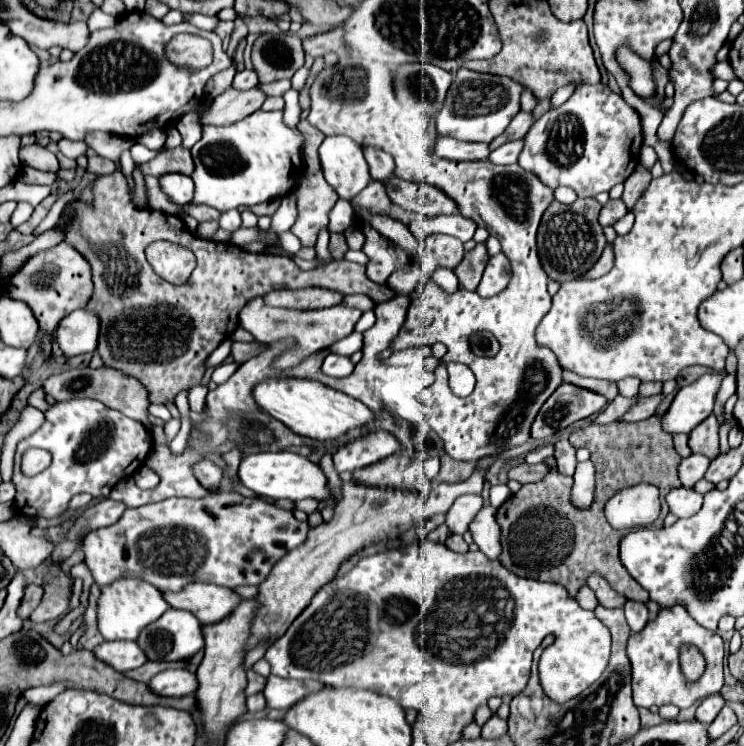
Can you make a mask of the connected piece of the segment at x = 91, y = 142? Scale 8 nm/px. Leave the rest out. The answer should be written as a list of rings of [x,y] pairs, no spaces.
[[[88,132],[84,136],[84,142],[88,144],[88,148],[92,148],[96,154],[104,156],[104,158],[118,158],[122,154],[124,148],[130,148],[134,144],[134,140],[130,138],[122,138],[116,134],[108,134],[108,132]]]

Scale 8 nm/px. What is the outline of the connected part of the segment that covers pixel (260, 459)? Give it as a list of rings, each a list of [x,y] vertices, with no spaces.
[[[280,450],[280,452],[258,452],[258,454],[250,454],[246,458],[242,458],[240,468],[238,468],[238,476],[242,480],[242,484],[252,490],[256,496],[266,496],[272,500],[278,498],[286,498],[286,500],[304,500],[304,498],[314,498],[318,502],[334,502],[338,498],[338,494],[334,492],[334,488],[330,486],[328,478],[324,476],[324,472],[320,470],[318,464],[310,462],[308,458],[288,452],[288,450]]]

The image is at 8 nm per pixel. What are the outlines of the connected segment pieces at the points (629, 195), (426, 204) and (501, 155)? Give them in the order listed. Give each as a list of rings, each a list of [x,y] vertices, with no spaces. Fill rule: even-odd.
[[[638,164],[636,172],[634,172],[626,182],[624,182],[622,202],[628,206],[628,210],[632,208],[632,204],[636,204],[636,200],[638,200],[638,198],[642,196],[642,192],[648,188],[650,180],[652,180],[650,172],[648,172],[648,170],[644,170],[644,168],[640,168],[640,164]]]
[[[390,178],[386,182],[386,194],[392,200],[392,204],[398,204],[406,210],[424,214],[424,216],[438,216],[438,214],[454,214],[456,204],[444,196],[438,188],[416,184],[416,182],[404,182],[400,178]]]
[[[512,140],[512,142],[502,144],[500,148],[496,148],[490,154],[490,162],[494,162],[494,164],[514,164],[518,160],[518,154],[522,152],[522,146],[524,146],[524,140]]]

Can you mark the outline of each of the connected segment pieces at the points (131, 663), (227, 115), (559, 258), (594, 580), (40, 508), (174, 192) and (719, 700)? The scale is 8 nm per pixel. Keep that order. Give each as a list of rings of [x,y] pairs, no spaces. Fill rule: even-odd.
[[[128,640],[102,642],[102,644],[94,646],[92,654],[118,672],[128,672],[128,670],[140,668],[148,660],[148,658],[144,658],[144,652],[140,652],[138,644],[128,642]]]
[[[228,88],[212,100],[210,108],[202,112],[198,120],[202,126],[226,126],[256,112],[264,100],[266,96],[258,88],[252,88],[248,92],[236,92],[234,88]]]
[[[578,198],[574,204],[560,204],[552,202],[540,222],[538,228],[538,254],[544,272],[548,278],[556,282],[568,282],[576,280],[592,268],[592,264],[600,258],[606,238],[602,234],[602,226],[598,224],[598,214],[602,206],[594,198]]]
[[[592,574],[586,584],[594,590],[598,602],[600,602],[604,608],[622,608],[622,606],[626,604],[626,600],[624,600],[620,594],[616,594],[602,576]]]
[[[70,400],[52,404],[46,412],[46,422],[28,438],[20,440],[14,458],[12,484],[16,486],[16,510],[20,514],[58,518],[66,512],[74,494],[88,492],[96,496],[110,496],[110,490],[124,478],[136,474],[152,450],[150,430],[116,412],[98,400]],[[28,448],[44,448],[52,454],[52,462],[46,472],[36,476],[24,476],[20,470],[22,452]]]
[[[170,172],[170,174],[162,174],[158,178],[162,192],[168,196],[168,200],[172,200],[174,204],[186,204],[188,200],[192,200],[192,192],[194,192],[194,182],[190,176],[180,174],[180,172]]]
[[[720,694],[706,696],[700,702],[700,706],[696,708],[696,720],[700,720],[702,724],[710,724],[718,716],[718,712],[722,710],[722,706],[724,706],[724,698]]]

